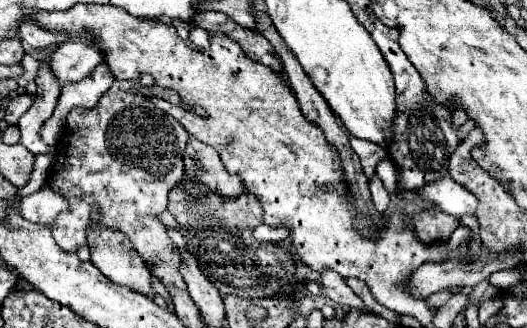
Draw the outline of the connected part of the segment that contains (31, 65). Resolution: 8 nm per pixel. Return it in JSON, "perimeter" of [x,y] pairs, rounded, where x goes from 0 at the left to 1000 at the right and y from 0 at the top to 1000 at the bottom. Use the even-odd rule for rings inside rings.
{"perimeter":[[[46,171],[42,177],[42,207],[46,207],[46,226],[42,232],[34,232],[30,238],[30,250],[34,250],[34,262],[49,262],[53,250],[65,250],[68,244],[68,226],[72,226],[72,207],[76,207],[76,189],[68,183],[68,177],[61,177],[61,171]]]}

